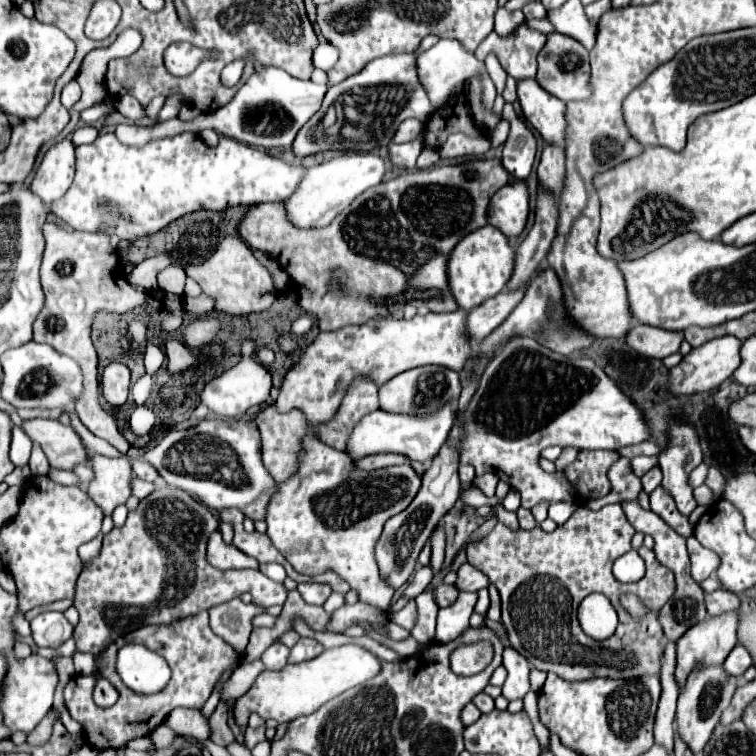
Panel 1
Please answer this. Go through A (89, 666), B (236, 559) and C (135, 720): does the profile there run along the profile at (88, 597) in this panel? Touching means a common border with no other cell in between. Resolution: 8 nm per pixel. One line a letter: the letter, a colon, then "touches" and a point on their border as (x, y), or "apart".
A: touches (86, 652)
B: touches (217, 567)
C: touches (150, 624)

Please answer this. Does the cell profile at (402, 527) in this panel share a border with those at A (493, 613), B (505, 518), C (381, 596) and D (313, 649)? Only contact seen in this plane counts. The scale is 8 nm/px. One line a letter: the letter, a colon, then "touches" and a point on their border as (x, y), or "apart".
A: apart
B: apart
C: touches (382, 532)
D: apart

